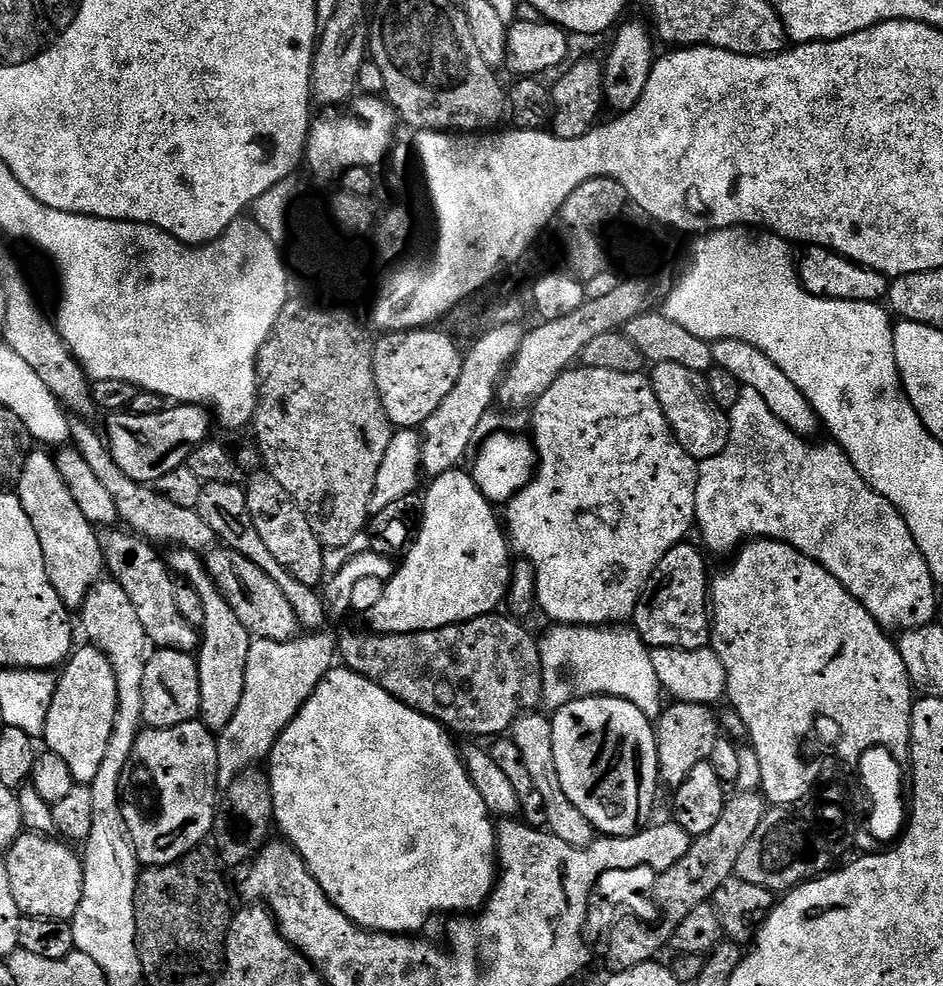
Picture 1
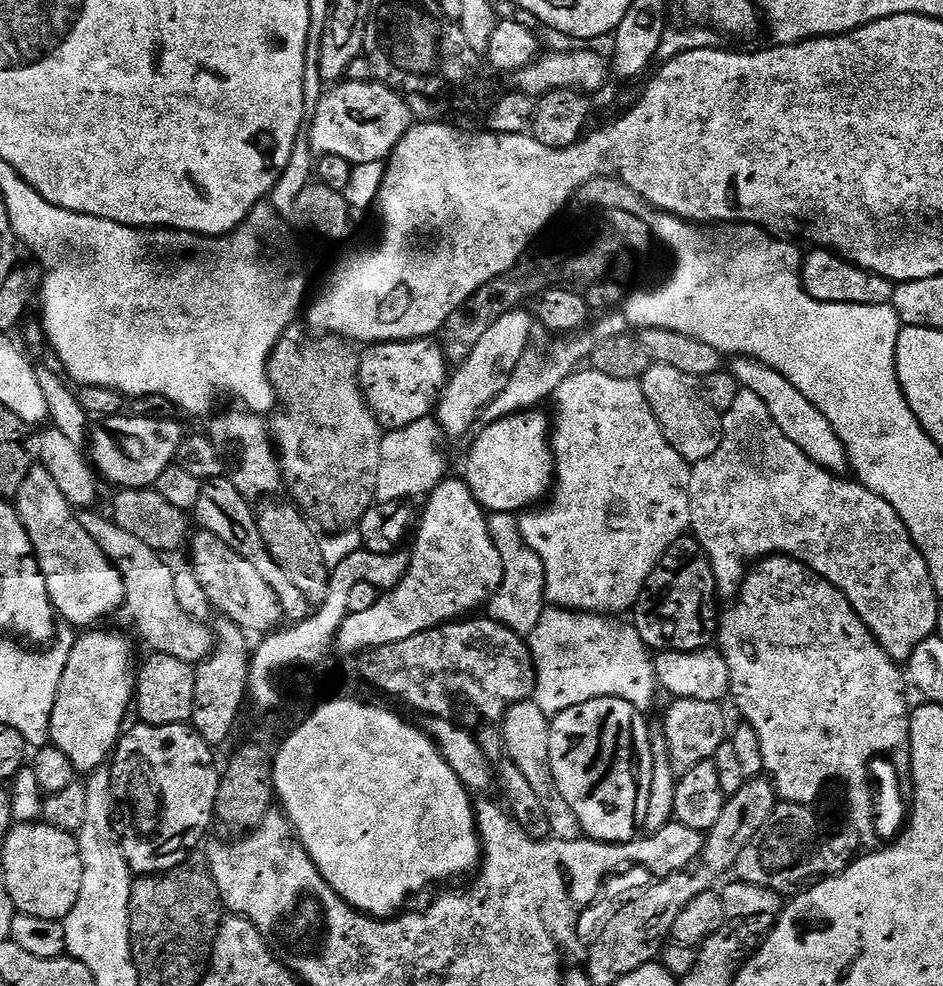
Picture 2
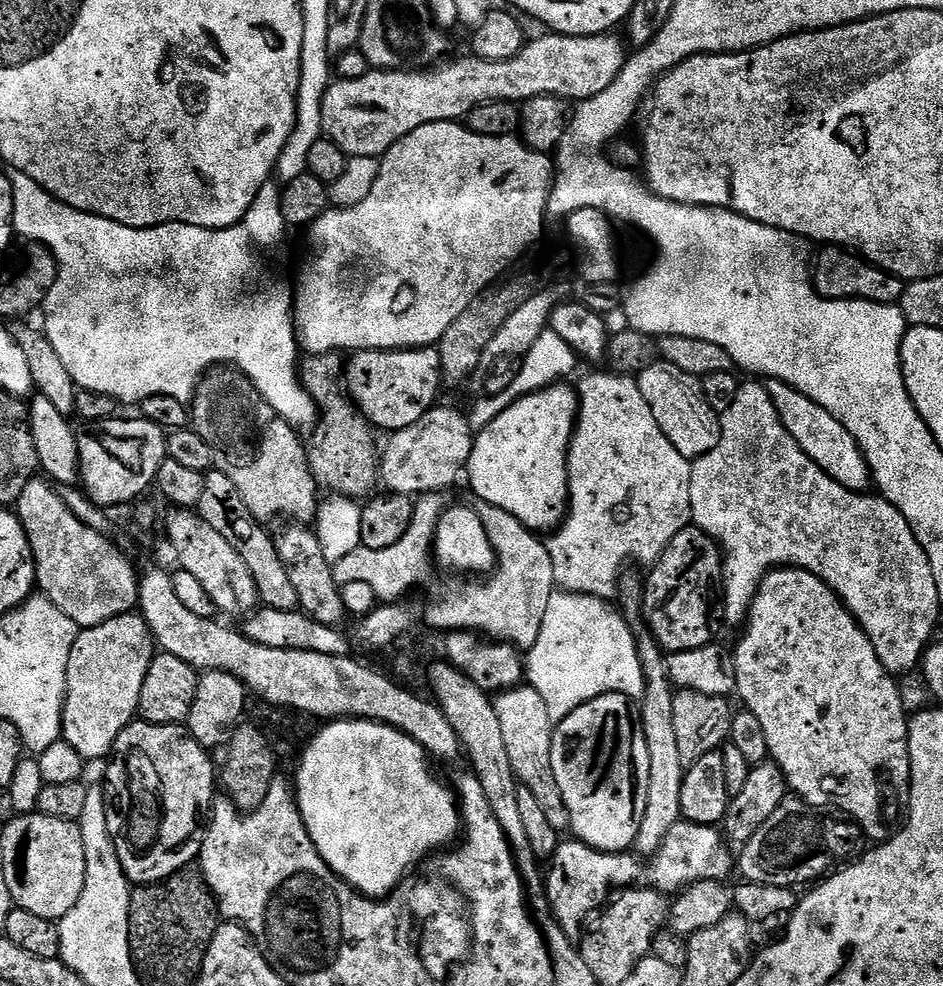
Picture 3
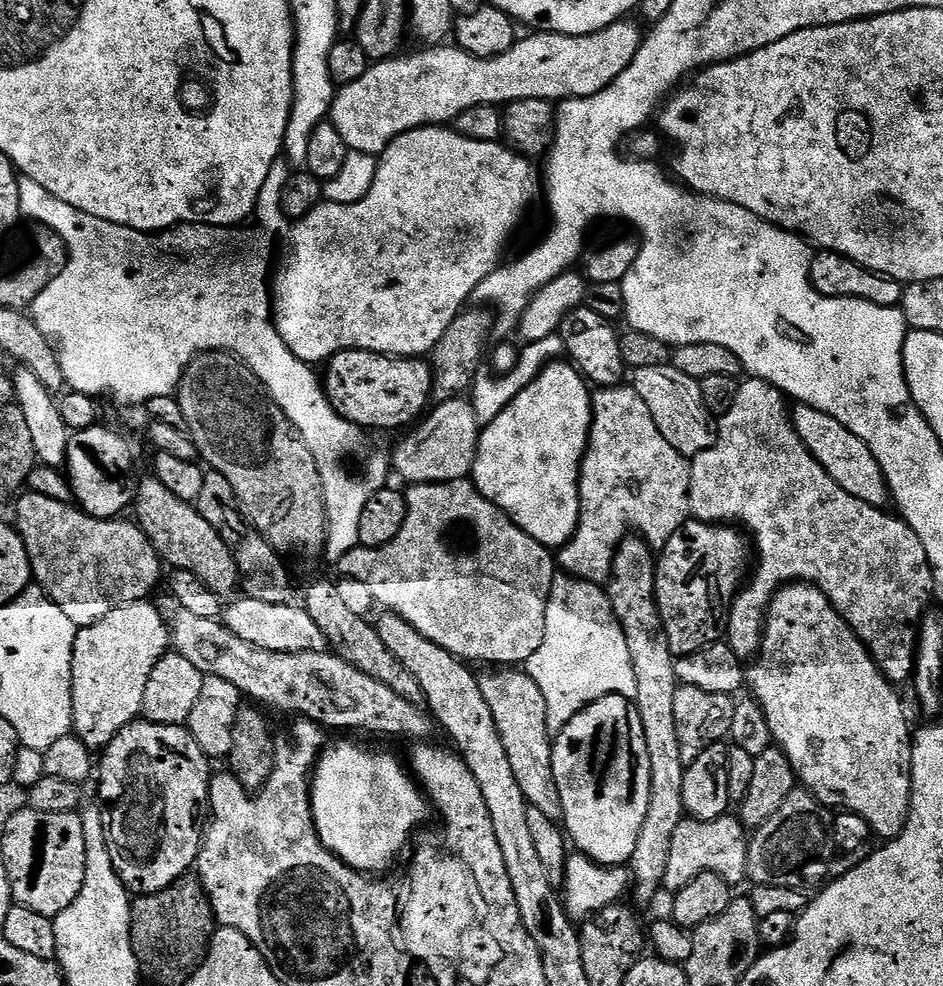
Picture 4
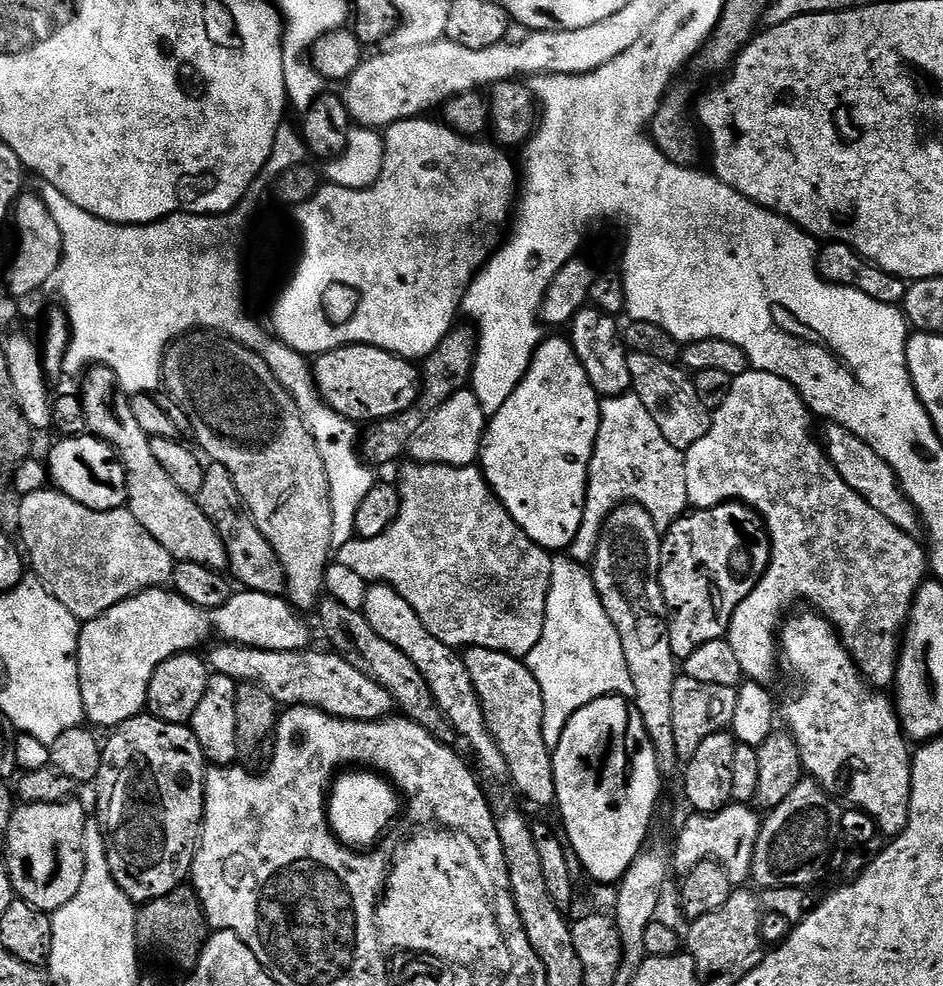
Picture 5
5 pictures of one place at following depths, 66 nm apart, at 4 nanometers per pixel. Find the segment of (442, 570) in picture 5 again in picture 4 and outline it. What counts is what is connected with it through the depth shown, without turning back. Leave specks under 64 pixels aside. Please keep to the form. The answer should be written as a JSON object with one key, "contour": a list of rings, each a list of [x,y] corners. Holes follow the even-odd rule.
{"contour":[[[471,479],[451,480],[450,482],[438,482],[437,484],[413,484],[404,492],[404,500],[408,504],[406,522],[402,522],[402,530],[398,530],[398,538],[394,538],[394,542],[390,542],[381,548],[356,547],[350,550],[339,560],[338,569],[341,572],[339,575],[350,580],[366,582],[366,586],[370,586],[370,590],[374,593],[374,598],[377,602],[388,600],[387,611],[395,612],[397,616],[401,616],[403,620],[410,622],[410,626],[414,626],[414,630],[418,630],[418,634],[430,638],[430,642],[442,646],[458,660],[465,662],[481,660],[482,663],[488,664],[484,666],[527,665],[529,658],[538,650],[538,646],[542,646],[542,638],[546,638],[548,599],[552,593],[552,584],[558,575],[558,564],[554,559],[553,553],[545,548],[544,545],[538,543],[537,540],[526,535],[501,508],[494,506],[485,498],[476,489],[476,485],[472,483]],[[455,524],[465,524],[472,531],[472,536],[476,539],[476,545],[473,546],[472,552],[464,552],[459,556],[452,549],[452,544],[448,541],[448,531]]]}

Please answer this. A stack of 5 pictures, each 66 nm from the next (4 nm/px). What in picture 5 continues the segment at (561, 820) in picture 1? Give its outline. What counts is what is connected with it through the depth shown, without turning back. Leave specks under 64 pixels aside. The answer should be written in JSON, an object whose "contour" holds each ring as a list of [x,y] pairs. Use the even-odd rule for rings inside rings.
{"contour":[[[469,648],[463,653],[466,670],[470,670],[470,679],[474,682],[474,690],[484,707],[486,726],[498,742],[498,750],[502,750],[502,758],[506,758],[506,766],[510,766],[512,787],[525,801],[537,804],[540,808],[552,808],[556,803],[556,783],[552,769],[552,753],[542,738],[542,690],[523,659],[511,656],[498,650],[485,648]]]}

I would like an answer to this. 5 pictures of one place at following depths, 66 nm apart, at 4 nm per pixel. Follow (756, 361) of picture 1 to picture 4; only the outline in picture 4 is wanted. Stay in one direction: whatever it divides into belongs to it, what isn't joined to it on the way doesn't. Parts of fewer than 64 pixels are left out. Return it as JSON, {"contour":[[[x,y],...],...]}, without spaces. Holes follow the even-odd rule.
{"contour":[[[796,404],[790,415],[794,430],[806,450],[810,450],[822,470],[826,470],[826,474],[834,478],[834,482],[838,482],[842,490],[846,490],[846,494],[854,494],[854,498],[866,502],[872,508],[889,507],[888,483],[882,474],[882,466],[878,466],[874,454],[870,454],[866,442],[862,442],[858,434],[850,434],[850,430],[846,430],[846,426],[838,422],[838,418],[830,418],[830,414],[822,414],[805,404]]]}

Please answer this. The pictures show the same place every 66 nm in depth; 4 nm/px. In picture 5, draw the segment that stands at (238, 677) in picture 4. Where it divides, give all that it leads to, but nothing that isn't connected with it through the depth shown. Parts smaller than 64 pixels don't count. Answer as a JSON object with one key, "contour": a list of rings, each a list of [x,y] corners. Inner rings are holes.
{"contour":[[[227,642],[217,643],[217,648],[207,649],[206,663],[215,675],[225,676],[240,684],[253,684],[270,694],[270,698],[276,700],[280,706],[299,706],[301,708],[317,708],[327,714],[336,716],[339,720],[382,720],[391,717],[394,712],[394,705],[390,694],[382,690],[376,682],[366,678],[350,662],[346,662],[331,650],[324,652],[270,652],[268,650],[258,650],[257,648],[243,648],[240,644],[229,644]]]}

